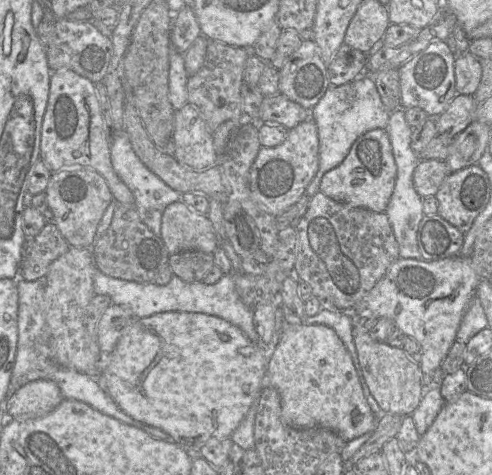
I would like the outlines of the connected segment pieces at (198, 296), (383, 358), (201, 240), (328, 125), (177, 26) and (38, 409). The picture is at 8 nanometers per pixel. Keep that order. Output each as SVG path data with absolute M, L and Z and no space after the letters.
M94 266L93 291L95 295L110 297L113 304L130 311L134 319L142 319L162 312L191 312L217 316L238 327L254 344L262 344L254 328L252 310L239 298L234 274L224 274L216 283L206 285L202 281L187 283L173 275L167 285L137 283L109 277Z
M353 328L352 336L364 380L380 409L385 414L412 415L424 394L418 363L411 360L402 348L377 342L369 333Z
M182 200L169 204L162 215L160 237L169 252L196 250L213 254L218 241L207 215L195 212Z
M363 73L357 79L341 86L329 85L324 95L311 110L319 137L319 167L307 186L305 195L312 198L319 190L325 173L340 165L355 140L369 130L386 129L391 112L383 105L372 75Z
M190 3L175 13L170 32L170 45L177 52L185 54L194 40L201 35L201 29Z
M48 379L26 383L10 395L6 404L9 419L37 419L52 412L65 399L59 386Z

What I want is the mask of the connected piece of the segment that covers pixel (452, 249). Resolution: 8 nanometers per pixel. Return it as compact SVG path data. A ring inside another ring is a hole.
M438 214L422 218L417 231L421 261L436 261L458 255L464 234Z

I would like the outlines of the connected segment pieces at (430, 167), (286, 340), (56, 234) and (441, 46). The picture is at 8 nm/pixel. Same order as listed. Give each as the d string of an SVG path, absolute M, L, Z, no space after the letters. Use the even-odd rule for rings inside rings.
M420 160L413 173L414 188L422 198L435 196L450 173L444 161Z
M285 325L268 360L265 386L274 387L279 393L282 419L291 428L329 429L346 442L375 429L377 420L363 394L352 359L336 333L325 325Z
M45 224L39 234L26 239L19 268L19 278L26 281L44 279L50 265L66 253L70 245L57 226Z
M434 41L419 51L399 68L401 108L416 107L430 117L438 117L457 94L454 63L456 55L446 41Z

